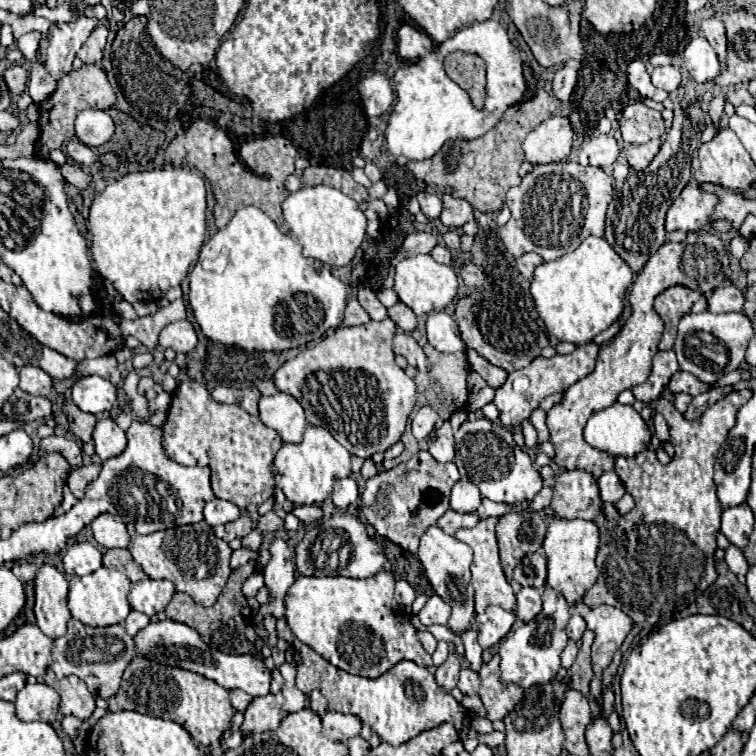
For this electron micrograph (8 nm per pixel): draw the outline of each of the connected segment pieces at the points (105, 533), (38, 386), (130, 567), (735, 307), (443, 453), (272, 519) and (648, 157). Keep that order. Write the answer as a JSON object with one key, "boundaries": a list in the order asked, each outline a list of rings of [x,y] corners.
{"boundaries":[[[[100,514],[92,524],[94,540],[104,548],[126,548],[130,544],[130,536],[126,532],[126,526],[118,520],[114,520],[112,514]]],[[[28,364],[20,370],[20,388],[32,396],[48,396],[48,374]]],[[[106,550],[104,566],[120,570],[122,574],[128,576],[130,582],[140,582],[146,578],[144,570],[132,560],[132,554],[128,550]]],[[[728,284],[712,290],[706,298],[706,310],[710,312],[740,312],[744,304],[744,294],[738,286]]],[[[444,422],[428,440],[428,450],[438,462],[454,460],[454,434],[450,422]]],[[[268,512],[260,518],[256,530],[252,534],[262,534],[262,532],[276,532],[276,530],[284,530],[284,520],[276,516],[276,512]]],[[[656,138],[656,140],[650,140],[648,144],[634,146],[634,148],[628,152],[628,164],[630,164],[636,172],[640,172],[640,170],[644,170],[644,168],[652,162],[652,158],[658,154],[658,150],[660,150],[660,140],[658,140],[658,138]]]]}

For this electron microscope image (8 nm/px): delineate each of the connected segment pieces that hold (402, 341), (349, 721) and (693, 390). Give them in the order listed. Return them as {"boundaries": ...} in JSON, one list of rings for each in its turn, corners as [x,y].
{"boundaries":[[[[398,332],[394,336],[394,354],[402,354],[410,366],[424,366],[428,358],[424,356],[420,344],[412,338],[410,332]]],[[[328,712],[322,718],[322,728],[324,728],[324,736],[328,736],[330,740],[338,740],[338,742],[348,742],[350,738],[360,734],[362,722],[358,716],[352,714],[338,714],[338,712]]],[[[676,372],[668,384],[668,390],[672,394],[676,392],[686,392],[690,396],[698,396],[702,392],[708,390],[708,384],[700,384],[700,380],[696,380],[696,376],[692,376],[690,372]]]]}

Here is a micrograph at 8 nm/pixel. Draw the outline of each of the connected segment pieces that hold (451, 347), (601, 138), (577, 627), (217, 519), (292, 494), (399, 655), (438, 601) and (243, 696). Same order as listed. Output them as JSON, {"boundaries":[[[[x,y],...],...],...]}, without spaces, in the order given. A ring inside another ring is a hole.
{"boundaries":[[[[434,312],[426,320],[426,334],[428,342],[438,352],[460,352],[466,350],[464,340],[460,338],[460,330],[452,316],[446,312]]],[[[596,134],[586,142],[580,152],[576,154],[576,160],[582,166],[600,166],[610,168],[620,154],[620,146],[612,134]]],[[[574,612],[572,618],[570,618],[570,622],[568,622],[568,628],[566,628],[568,638],[570,638],[570,640],[580,640],[582,634],[584,634],[584,630],[586,630],[584,618],[582,618],[578,612]]],[[[214,498],[206,504],[204,508],[204,520],[210,524],[210,526],[216,526],[216,524],[228,524],[232,520],[238,520],[240,518],[240,508],[228,500],[220,500],[220,498]]],[[[308,426],[300,444],[282,444],[274,458],[274,470],[276,486],[292,504],[322,504],[326,498],[330,498],[334,480],[346,478],[350,474],[350,452],[326,430]]],[[[392,572],[356,580],[344,576],[298,576],[284,596],[286,622],[294,636],[350,674],[378,678],[400,660],[430,666],[432,656],[422,648],[416,628],[394,600]]],[[[436,594],[430,596],[426,606],[418,612],[418,620],[424,626],[432,626],[432,624],[444,624],[446,626],[448,618],[450,618],[450,606]]],[[[230,690],[230,702],[236,710],[244,712],[248,708],[248,704],[252,702],[252,696],[248,696],[244,690]]]]}

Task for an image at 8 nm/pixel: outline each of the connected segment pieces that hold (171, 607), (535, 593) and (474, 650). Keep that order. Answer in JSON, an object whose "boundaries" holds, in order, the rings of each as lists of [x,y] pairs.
{"boundaries":[[[[250,560],[246,566],[238,568],[236,572],[232,572],[232,576],[228,578],[222,594],[218,596],[216,604],[210,606],[210,608],[204,608],[200,604],[196,604],[188,594],[184,592],[176,592],[174,598],[170,600],[170,604],[166,606],[166,616],[170,620],[176,620],[176,622],[182,622],[182,624],[188,624],[190,628],[194,628],[202,640],[220,650],[220,652],[228,652],[228,654],[254,654],[254,646],[248,642],[246,634],[244,634],[244,628],[246,628],[246,620],[242,616],[242,606],[246,604],[246,598],[242,594],[242,584],[248,576],[252,576],[254,572],[254,560]]],[[[522,588],[516,594],[516,598],[518,598],[518,606],[514,614],[524,622],[530,622],[542,610],[542,596],[540,596],[540,590],[536,588]]],[[[472,628],[472,630],[468,630],[468,632],[462,632],[462,640],[464,640],[464,646],[466,646],[466,660],[470,662],[470,668],[474,670],[474,672],[478,672],[480,668],[482,668],[482,648],[480,648],[480,644],[478,644],[478,640],[476,640],[476,630]]]]}

